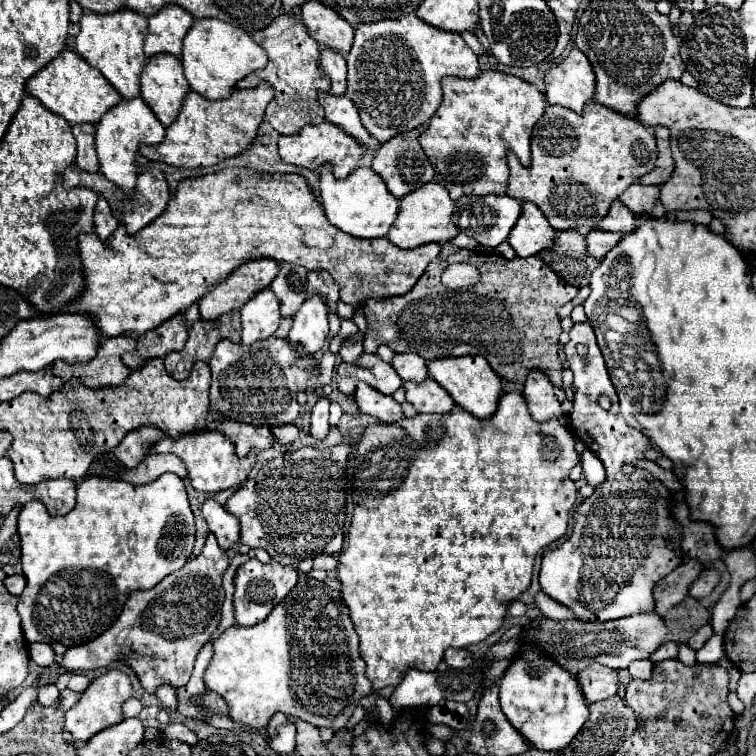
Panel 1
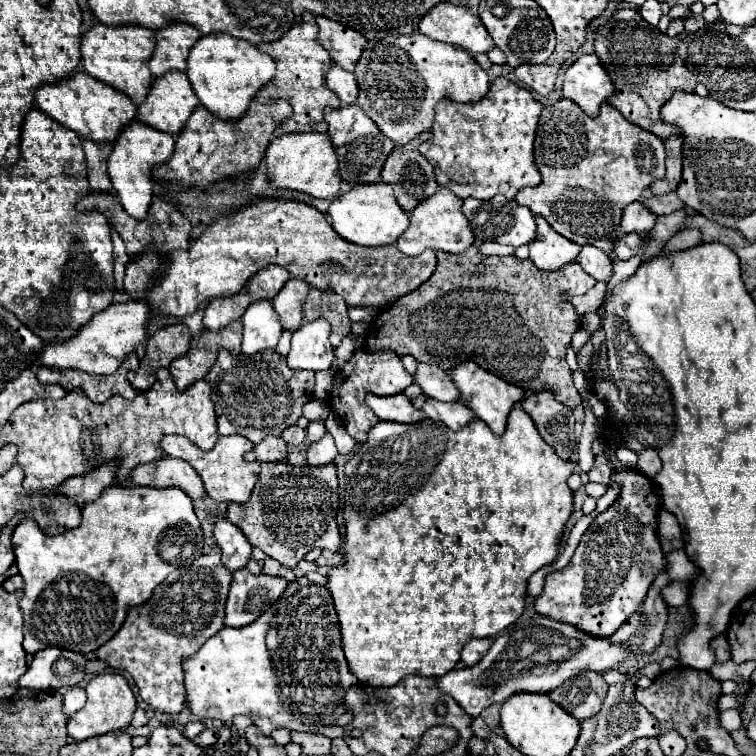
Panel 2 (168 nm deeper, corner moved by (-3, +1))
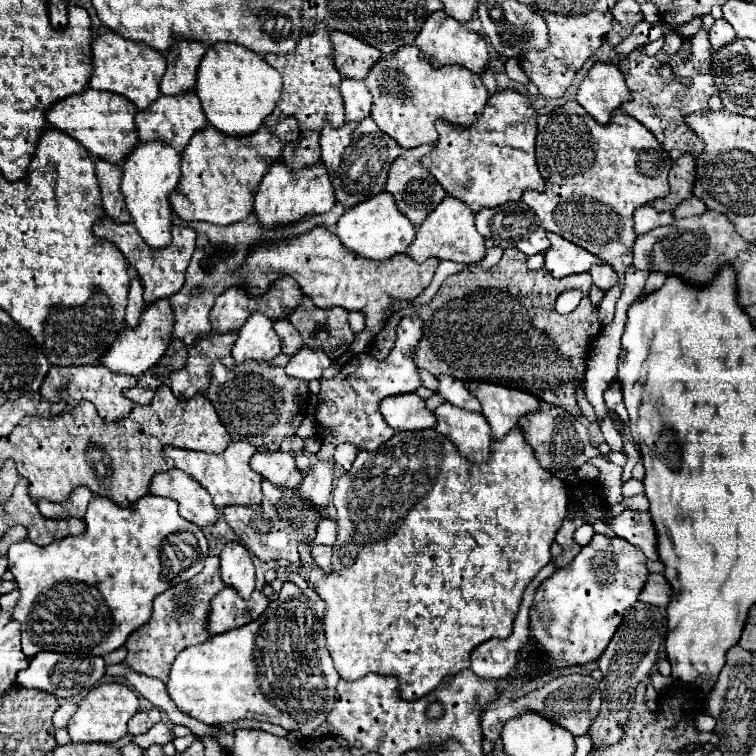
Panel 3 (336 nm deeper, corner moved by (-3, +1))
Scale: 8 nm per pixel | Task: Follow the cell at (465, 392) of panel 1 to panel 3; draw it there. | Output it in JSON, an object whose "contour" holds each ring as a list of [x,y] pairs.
{"contour":[[[468,382],[468,390],[480,400],[482,414],[486,416],[494,440],[504,438],[516,424],[518,418],[538,410],[540,400],[528,392],[498,386],[492,382]]]}

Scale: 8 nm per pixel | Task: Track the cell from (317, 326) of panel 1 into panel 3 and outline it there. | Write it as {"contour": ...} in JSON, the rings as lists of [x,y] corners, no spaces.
{"contour":[[[300,348],[296,356],[290,358],[288,366],[284,368],[288,376],[300,378],[300,380],[314,380],[322,378],[322,372],[332,364],[332,360],[320,352],[320,348]]]}

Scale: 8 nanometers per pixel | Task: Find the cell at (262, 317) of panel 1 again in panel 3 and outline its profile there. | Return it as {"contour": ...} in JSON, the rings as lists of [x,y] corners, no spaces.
{"contour":[[[252,312],[246,324],[240,328],[238,340],[232,348],[234,360],[272,360],[280,352],[280,338],[272,328],[272,320],[262,312]]]}

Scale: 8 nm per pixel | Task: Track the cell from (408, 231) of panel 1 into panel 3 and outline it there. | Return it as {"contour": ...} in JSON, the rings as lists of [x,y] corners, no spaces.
{"contour":[[[446,196],[434,208],[434,212],[428,214],[428,220],[424,220],[420,228],[416,228],[416,238],[406,250],[406,254],[416,262],[424,262],[434,256],[438,260],[452,260],[452,262],[466,262],[466,264],[482,260],[484,252],[486,252],[484,236],[474,226],[474,212],[464,202],[452,196]]]}

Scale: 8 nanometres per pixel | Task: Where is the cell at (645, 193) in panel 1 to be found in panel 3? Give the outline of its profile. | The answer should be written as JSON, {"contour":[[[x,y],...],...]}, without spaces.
{"contour":[[[692,196],[690,200],[684,200],[684,204],[676,206],[676,208],[672,210],[672,216],[674,216],[674,220],[678,220],[678,218],[686,218],[686,216],[692,216],[692,214],[700,214],[700,212],[704,212],[704,210],[706,210],[704,202]]]}

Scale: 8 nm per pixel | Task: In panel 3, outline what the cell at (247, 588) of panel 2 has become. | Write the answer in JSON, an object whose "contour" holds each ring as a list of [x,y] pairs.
{"contour":[[[224,588],[214,596],[208,614],[208,630],[210,634],[222,634],[232,628],[240,628],[248,622],[254,622],[270,604],[270,598],[256,590],[248,600],[236,596],[232,588]]]}

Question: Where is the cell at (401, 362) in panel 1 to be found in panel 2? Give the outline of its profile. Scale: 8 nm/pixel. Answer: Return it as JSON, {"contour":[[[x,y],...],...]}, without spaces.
{"contour":[[[418,364],[414,382],[420,384],[422,392],[428,398],[442,400],[442,402],[460,402],[460,390],[450,380],[448,372],[444,372],[436,364]]]}

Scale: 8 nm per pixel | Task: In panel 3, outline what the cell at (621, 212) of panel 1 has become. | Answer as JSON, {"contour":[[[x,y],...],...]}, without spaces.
{"contour":[[[644,204],[634,212],[636,234],[644,234],[644,232],[650,232],[658,226],[666,226],[672,222],[674,222],[674,218],[670,212],[658,212],[652,208],[652,204]]]}

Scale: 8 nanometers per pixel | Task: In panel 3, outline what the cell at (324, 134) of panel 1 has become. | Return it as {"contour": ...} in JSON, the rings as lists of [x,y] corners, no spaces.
{"contour":[[[276,160],[268,166],[268,172],[264,174],[264,178],[258,186],[254,210],[256,210],[262,226],[278,226],[278,224],[296,222],[306,214],[328,212],[334,206],[334,202],[336,202],[334,186],[330,182],[330,176],[328,176],[324,164],[318,162],[308,168],[288,170],[284,160]]]}

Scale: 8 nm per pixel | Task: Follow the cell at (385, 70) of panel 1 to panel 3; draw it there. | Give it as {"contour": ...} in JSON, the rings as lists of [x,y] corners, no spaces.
{"contour":[[[414,44],[402,46],[392,56],[376,62],[364,82],[374,98],[370,112],[372,120],[384,134],[394,138],[404,148],[434,144],[438,140],[434,120],[438,118],[456,126],[474,124],[490,96],[480,76],[456,64],[448,68],[432,68],[428,58],[424,58],[424,52],[420,52]]]}

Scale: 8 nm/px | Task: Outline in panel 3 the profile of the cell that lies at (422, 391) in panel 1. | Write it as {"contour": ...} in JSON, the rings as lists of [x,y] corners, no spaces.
{"contour":[[[448,402],[434,410],[436,430],[452,440],[460,454],[472,462],[484,462],[490,454],[490,426],[480,412],[460,410]]]}

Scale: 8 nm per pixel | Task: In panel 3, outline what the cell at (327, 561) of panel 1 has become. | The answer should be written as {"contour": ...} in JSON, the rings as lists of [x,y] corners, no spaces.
{"contour":[[[314,546],[312,558],[322,570],[332,570],[332,548],[330,546]]]}

